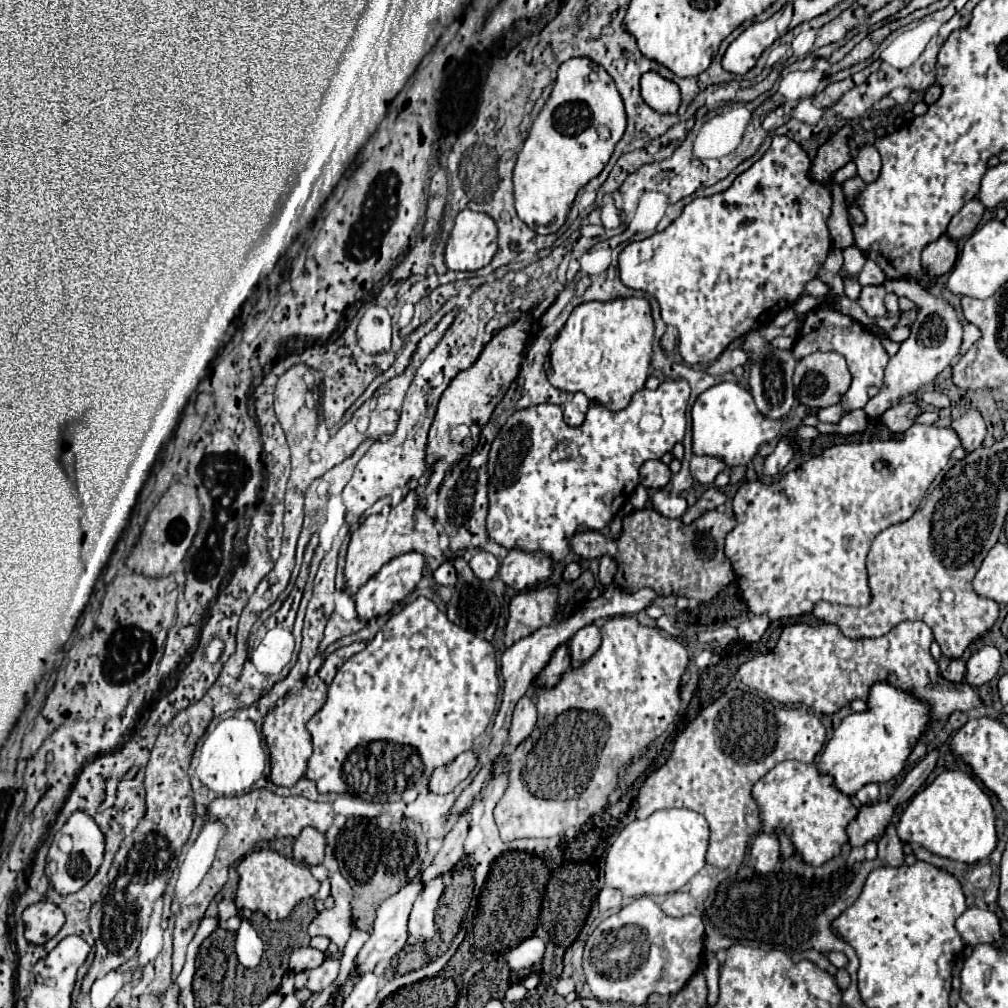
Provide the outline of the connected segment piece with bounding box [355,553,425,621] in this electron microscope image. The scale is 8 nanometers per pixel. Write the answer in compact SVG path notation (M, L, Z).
M405 553L405 555L399 555L399 557L391 559L389 563L385 563L381 567L381 571L377 575L373 575L355 595L359 619L369 621L373 617L389 613L399 601L403 601L417 587L417 583L421 581L423 565L425 565L425 557L421 553Z

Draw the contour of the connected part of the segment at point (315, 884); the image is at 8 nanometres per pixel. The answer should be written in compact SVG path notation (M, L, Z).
M259 851L247 855L239 865L239 889L235 903L241 907L247 907L251 911L261 909L269 921L279 921L289 917L293 907L305 899L313 897L319 891L319 881L311 875L307 865L297 865L293 859L287 859L279 855L277 851Z

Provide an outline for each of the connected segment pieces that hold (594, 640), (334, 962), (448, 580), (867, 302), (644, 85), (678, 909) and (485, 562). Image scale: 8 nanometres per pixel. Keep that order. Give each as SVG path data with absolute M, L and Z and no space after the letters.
M587 625L575 633L575 637L569 641L569 657L571 657L571 669L579 669L591 655L599 649L601 635L599 627Z
M327 959L321 963L321 967L315 967L307 971L307 985L305 989L311 991L311 995L323 993L329 989L329 985L337 979L339 975L339 959Z
M443 563L443 565L441 565L433 575L435 575L437 585L453 587L455 581L457 581L457 577L455 577L455 569L453 569L453 565L449 565L449 563Z
M875 285L875 287L865 287L861 291L861 297L859 297L859 305L865 309L865 311L879 311L879 317L885 315L885 305L883 305L883 297L885 297L885 289L881 285Z
M649 71L641 77L641 97L659 113L677 113L681 101L679 87L655 71Z
M677 891L677 893L671 893L667 895L667 899L661 903L661 909L669 915L669 917L683 917L683 915L689 915L695 911L695 899L685 893L685 891Z
M477 551L475 557L469 561L473 573L481 579L481 581L487 581L487 579L493 579L497 575L497 569L499 569L499 563L495 559L495 555L487 553L487 551Z

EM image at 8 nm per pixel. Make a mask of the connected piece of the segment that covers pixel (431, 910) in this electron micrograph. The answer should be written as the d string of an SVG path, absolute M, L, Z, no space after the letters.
M433 879L425 891L415 899L411 915L409 915L409 935L413 937L425 937L431 939L435 935L435 909L437 909L437 901L441 897L445 889L445 881L443 879Z

